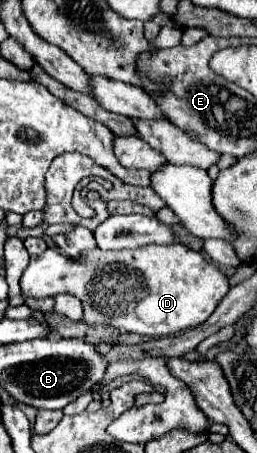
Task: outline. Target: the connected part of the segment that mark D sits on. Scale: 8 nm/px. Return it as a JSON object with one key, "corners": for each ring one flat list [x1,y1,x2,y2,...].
{"corners":[[143,246,139,250,91,250,87,262,65,258,57,250,31,256,21,276,21,292,31,298,57,296,69,292,83,302,83,320,91,326,113,326,119,332,161,338,203,324,217,302,229,292,227,276,203,254,177,246]]}

